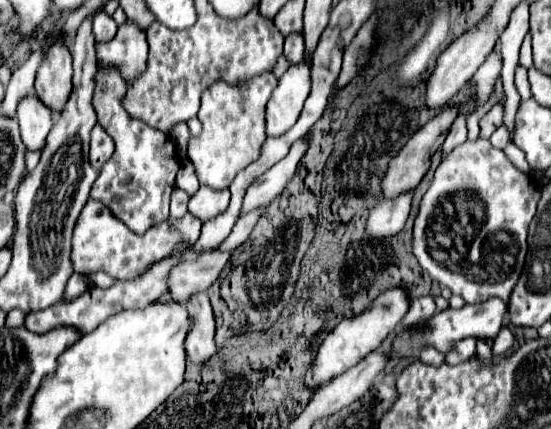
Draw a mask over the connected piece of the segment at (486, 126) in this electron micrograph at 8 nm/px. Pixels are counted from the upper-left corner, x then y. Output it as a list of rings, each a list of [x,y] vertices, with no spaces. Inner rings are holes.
[[[498,103],[480,119],[480,137],[490,139],[490,135],[502,125],[502,111],[504,111],[504,105]]]

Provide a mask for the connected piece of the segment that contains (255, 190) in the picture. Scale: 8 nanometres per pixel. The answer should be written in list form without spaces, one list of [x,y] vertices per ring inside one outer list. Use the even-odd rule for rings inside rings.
[[[302,137],[292,145],[290,153],[284,159],[280,159],[264,175],[260,175],[260,179],[256,179],[246,189],[240,213],[248,213],[252,209],[258,209],[258,207],[270,203],[270,199],[274,199],[276,195],[280,195],[280,191],[284,191],[284,187],[288,185],[288,179],[292,179],[306,149],[308,149],[308,139]]]

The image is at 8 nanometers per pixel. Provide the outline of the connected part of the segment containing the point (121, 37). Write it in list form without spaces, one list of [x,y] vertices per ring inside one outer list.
[[[132,23],[120,25],[112,41],[96,45],[96,53],[100,65],[118,67],[128,81],[134,81],[138,79],[140,71],[144,71],[144,61],[148,57],[144,31]]]

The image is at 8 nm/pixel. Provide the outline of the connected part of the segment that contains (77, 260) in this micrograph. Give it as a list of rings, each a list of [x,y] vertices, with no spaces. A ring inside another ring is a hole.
[[[90,199],[80,215],[80,223],[76,223],[76,231],[72,239],[74,271],[80,275],[88,275],[92,271],[106,271],[118,281],[138,277],[148,265],[166,257],[176,243],[180,241],[196,243],[200,235],[200,225],[202,225],[200,219],[186,213],[186,217],[178,221],[166,219],[164,223],[152,227],[152,231],[146,231],[144,235],[136,235],[134,231],[128,231],[128,227],[124,227],[124,223],[120,223],[120,219],[116,219],[112,211],[108,211],[108,207]]]

